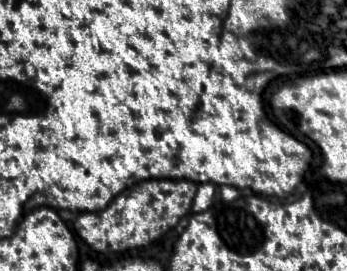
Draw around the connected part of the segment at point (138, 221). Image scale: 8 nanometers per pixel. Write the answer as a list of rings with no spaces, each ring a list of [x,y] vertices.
[[[147,179],[119,193],[109,207],[97,213],[79,213],[73,229],[95,251],[127,251],[145,247],[167,233],[191,211],[197,185],[187,179]]]

